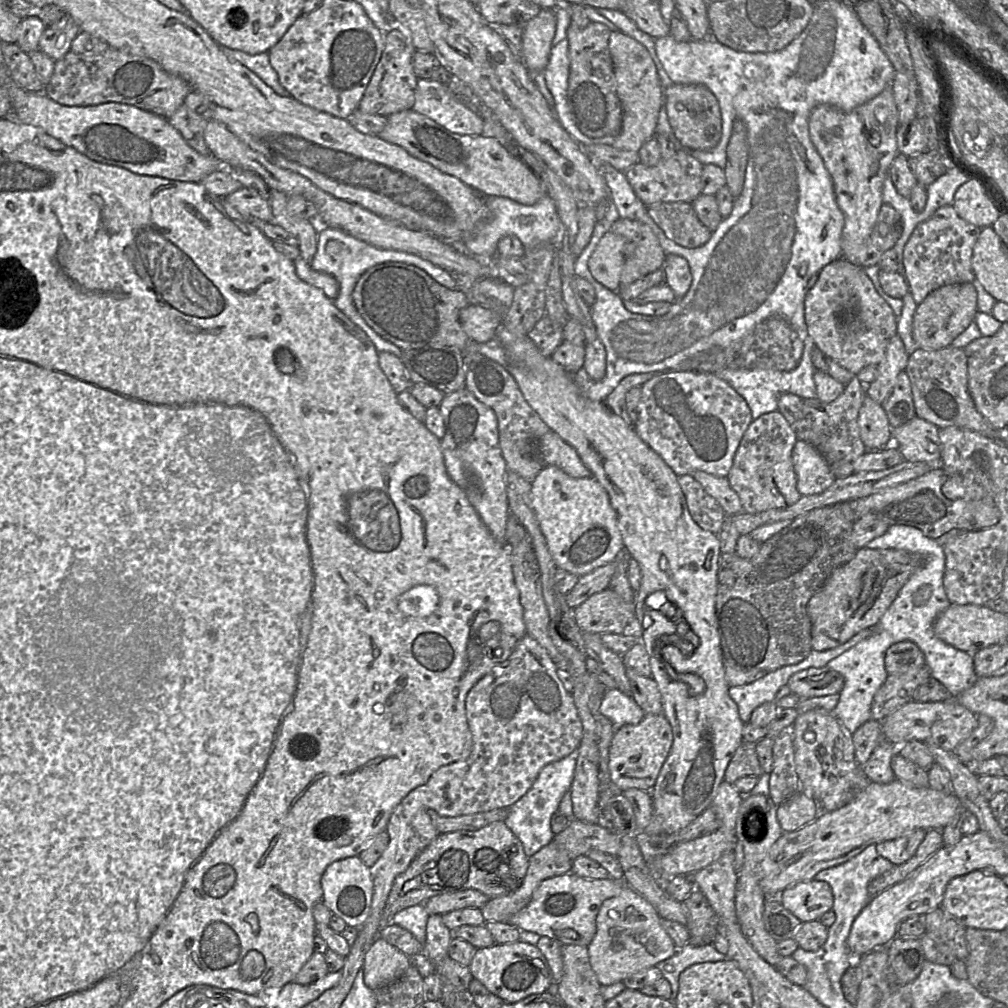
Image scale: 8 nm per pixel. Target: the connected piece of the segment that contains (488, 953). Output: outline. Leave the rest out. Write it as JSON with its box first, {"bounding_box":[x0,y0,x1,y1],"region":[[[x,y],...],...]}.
{"bounding_box":[468,941,553,1003],"region":[[[517,941],[497,944],[476,951],[468,966],[474,979],[505,1003],[516,1003],[528,996],[547,992],[553,982],[546,958],[536,945]]]}

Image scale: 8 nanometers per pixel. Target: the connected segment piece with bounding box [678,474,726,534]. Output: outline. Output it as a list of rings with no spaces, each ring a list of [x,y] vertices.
[[[691,474],[678,477],[678,483],[694,522],[703,530],[719,534],[726,514],[717,501],[705,492]]]

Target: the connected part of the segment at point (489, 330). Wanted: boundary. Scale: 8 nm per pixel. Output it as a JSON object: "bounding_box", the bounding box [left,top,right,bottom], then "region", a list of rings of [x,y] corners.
{"bounding_box":[459,304,502,343],"region":[[[469,304],[459,315],[461,326],[471,343],[486,343],[494,340],[502,316],[492,308]]]}

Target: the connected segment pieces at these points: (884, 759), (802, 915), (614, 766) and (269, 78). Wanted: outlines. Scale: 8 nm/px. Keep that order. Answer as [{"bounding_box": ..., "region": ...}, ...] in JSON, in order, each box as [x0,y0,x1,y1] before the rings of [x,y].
[{"bounding_box":[862,737,898,784],"region":[[[885,737],[877,745],[868,761],[862,766],[863,773],[871,782],[887,784],[896,779],[891,768],[891,760],[898,753],[898,747]]]},{"bounding_box":[778,880,834,923],"region":[[[819,880],[794,884],[784,889],[778,899],[802,923],[819,920],[825,912],[833,909],[834,904],[831,886]]]},{"bounding_box":[608,713,672,792],"region":[[[663,713],[645,714],[638,724],[628,724],[616,729],[608,753],[608,780],[619,792],[630,788],[650,792],[669,754],[672,742],[672,728]]]},{"bounding_box":[220,46,290,96],"region":[[[220,46],[222,52],[230,59],[235,60],[254,72],[266,85],[280,96],[290,96],[287,90],[279,82],[278,74],[269,61],[269,51],[256,55],[250,55],[243,51]]]}]

